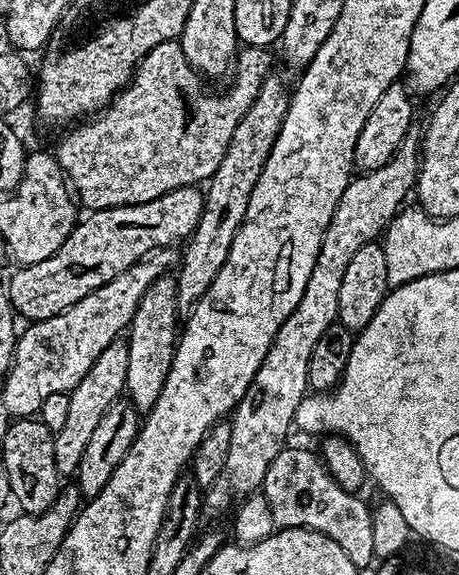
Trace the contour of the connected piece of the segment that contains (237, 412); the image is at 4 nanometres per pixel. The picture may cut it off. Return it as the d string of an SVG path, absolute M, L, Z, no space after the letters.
M414 135L406 137L396 155L388 159L384 167L358 175L362 177L355 176L348 183L344 195L340 195L340 203L336 203L336 211L332 211L332 219L322 236L312 275L308 275L308 287L304 287L304 295L300 303L296 303L296 311L292 311L292 315L284 319L280 331L276 331L276 339L272 339L272 347L268 347L268 355L264 355L260 371L256 371L244 399L240 399L234 408L230 421L232 441L228 459L224 471L220 471L220 479L216 479L211 489L205 490L206 509L218 513L235 504L237 493L250 495L261 490L268 467L282 449L287 448L286 436L290 429L295 428L294 412L308 395L308 363L312 359L312 347L316 347L316 343L320 343L320 335L324 335L324 331L338 321L338 300L344 270L356 256L356 251L360 251L364 243L378 241L385 234L386 226L398 216L404 205L402 200L409 193L411 196L415 188L419 160L419 138Z

